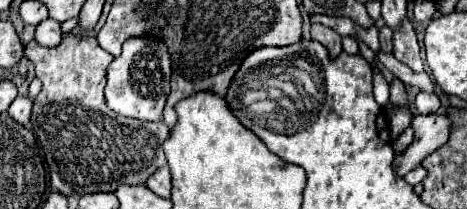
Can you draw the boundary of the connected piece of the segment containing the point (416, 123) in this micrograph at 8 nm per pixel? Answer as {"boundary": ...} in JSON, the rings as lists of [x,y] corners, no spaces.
{"boundary":[[[417,114],[411,120],[411,128],[415,130],[415,138],[411,146],[401,154],[395,156],[393,172],[395,176],[403,178],[407,172],[417,168],[429,154],[433,154],[439,146],[443,146],[449,138],[449,118],[445,114]]]}

